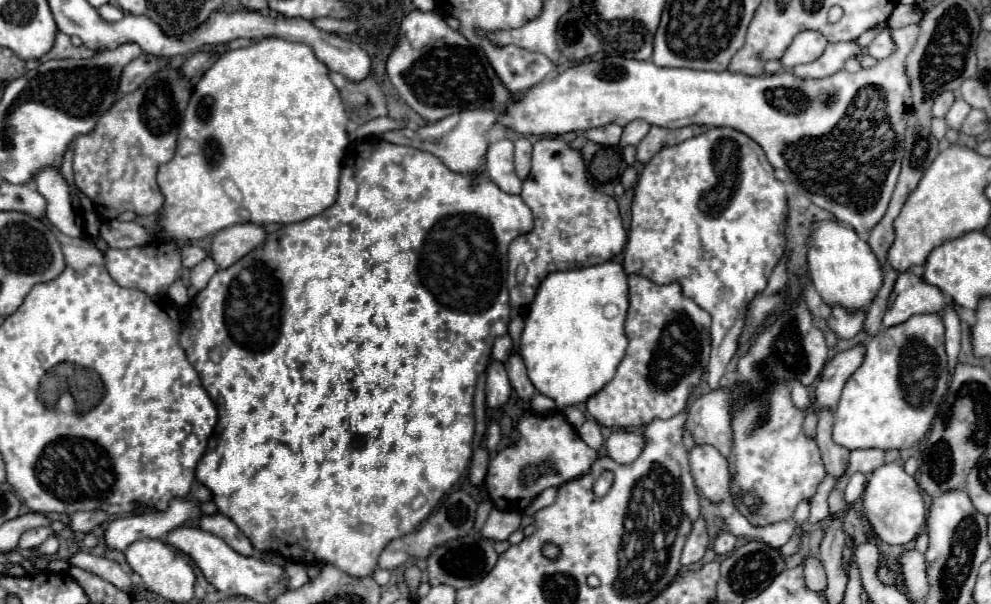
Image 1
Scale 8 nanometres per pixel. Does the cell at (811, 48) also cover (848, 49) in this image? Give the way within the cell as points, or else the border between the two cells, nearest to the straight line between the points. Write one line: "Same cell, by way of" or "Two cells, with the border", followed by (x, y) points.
Two cells, with the border (793, 71), (795, 66), (808, 64), (819, 58), (825, 51), (828, 43)

